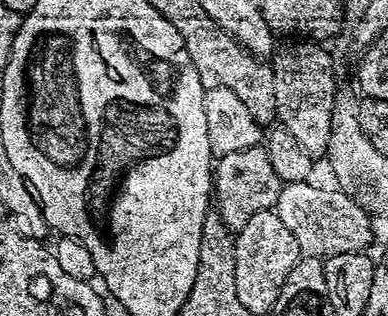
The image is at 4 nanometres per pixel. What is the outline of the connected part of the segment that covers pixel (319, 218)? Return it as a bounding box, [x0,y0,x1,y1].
[275,182,372,258]

